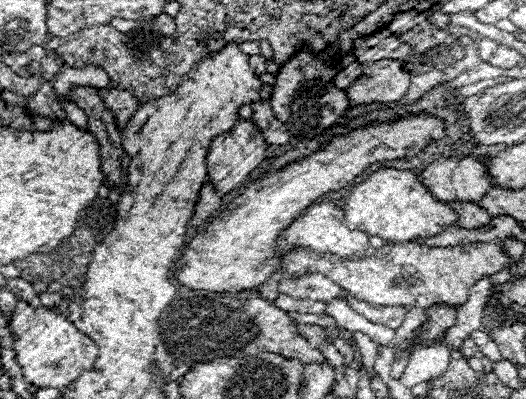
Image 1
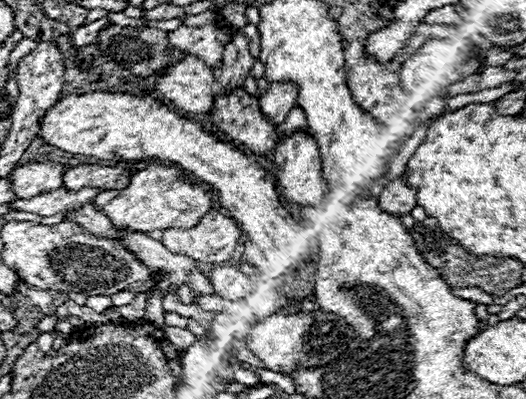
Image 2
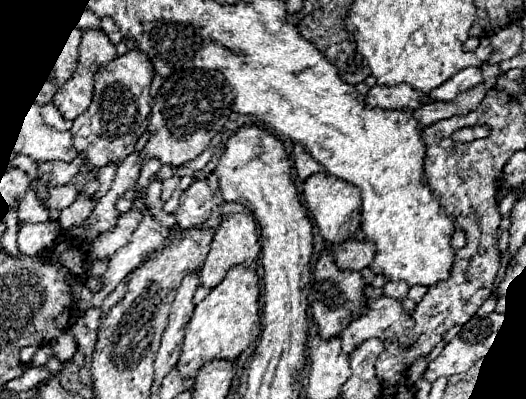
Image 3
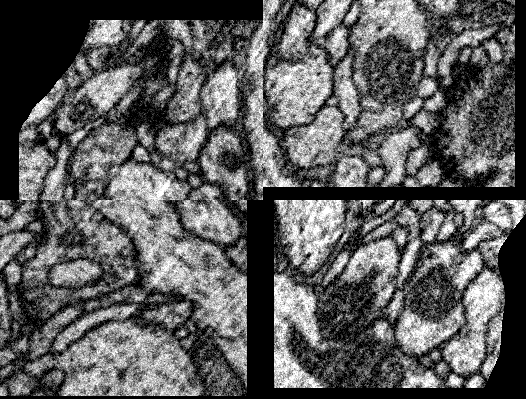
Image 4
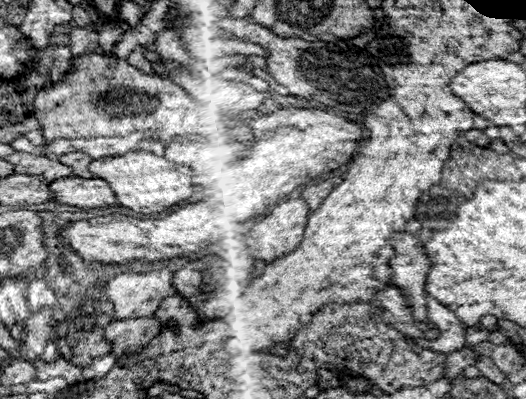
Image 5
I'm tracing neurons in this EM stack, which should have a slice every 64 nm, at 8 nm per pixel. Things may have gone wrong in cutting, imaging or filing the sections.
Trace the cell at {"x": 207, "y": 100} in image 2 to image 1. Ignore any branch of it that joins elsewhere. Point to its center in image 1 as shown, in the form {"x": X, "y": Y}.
{"x": 384, "y": 82}

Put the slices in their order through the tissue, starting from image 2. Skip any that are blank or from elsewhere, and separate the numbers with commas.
2, 4, 3, 5, 1

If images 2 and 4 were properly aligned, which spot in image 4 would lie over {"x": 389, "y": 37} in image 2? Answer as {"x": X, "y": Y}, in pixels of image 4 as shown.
{"x": 67, "y": 236}

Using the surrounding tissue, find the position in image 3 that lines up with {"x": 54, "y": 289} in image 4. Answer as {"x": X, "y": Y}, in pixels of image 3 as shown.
{"x": 490, "y": 117}

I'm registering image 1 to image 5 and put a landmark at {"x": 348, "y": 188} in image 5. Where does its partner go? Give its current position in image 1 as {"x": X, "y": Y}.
{"x": 179, "y": 220}

